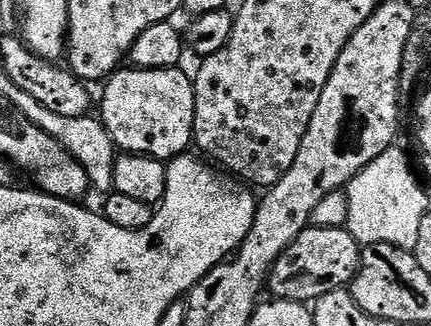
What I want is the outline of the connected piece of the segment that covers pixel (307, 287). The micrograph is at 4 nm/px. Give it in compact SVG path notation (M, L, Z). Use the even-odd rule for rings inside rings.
M308 227L304 233L297 235L294 243L284 251L277 259L277 263L271 268L271 276L269 278L270 296L285 301L314 303L319 297L328 295L331 291L350 286L359 273L360 256L361 246L347 228Z

